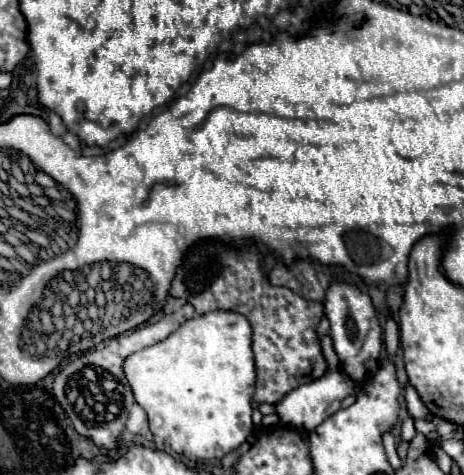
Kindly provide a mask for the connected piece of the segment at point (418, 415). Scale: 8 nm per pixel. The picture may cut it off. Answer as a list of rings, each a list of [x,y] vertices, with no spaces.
[[[407,386],[405,402],[407,402],[407,412],[409,412],[411,418],[415,418],[415,420],[427,420],[429,418],[429,410],[423,406],[423,402],[419,400],[413,386]]]

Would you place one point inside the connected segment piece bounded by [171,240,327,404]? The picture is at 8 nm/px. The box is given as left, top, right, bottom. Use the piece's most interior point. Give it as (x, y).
(287, 352)

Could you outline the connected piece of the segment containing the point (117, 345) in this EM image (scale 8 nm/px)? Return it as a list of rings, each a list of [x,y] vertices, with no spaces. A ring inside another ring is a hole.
[[[177,310],[173,314],[163,316],[155,324],[139,326],[139,328],[135,328],[131,332],[125,332],[125,334],[121,334],[117,338],[105,340],[95,350],[85,352],[77,360],[69,362],[57,374],[57,378],[53,382],[53,394],[55,394],[57,402],[63,406],[63,410],[67,412],[67,416],[71,418],[71,422],[73,422],[73,426],[75,426],[75,430],[79,434],[89,436],[101,448],[113,448],[115,446],[119,434],[125,428],[125,420],[127,420],[129,408],[135,402],[133,394],[131,394],[131,388],[127,384],[127,378],[121,376],[123,360],[133,352],[139,352],[139,350],[143,350],[147,346],[157,344],[159,340],[165,340],[185,320],[187,320],[187,316],[183,314],[183,310]],[[105,372],[109,372],[113,376],[113,382],[105,382]]]

